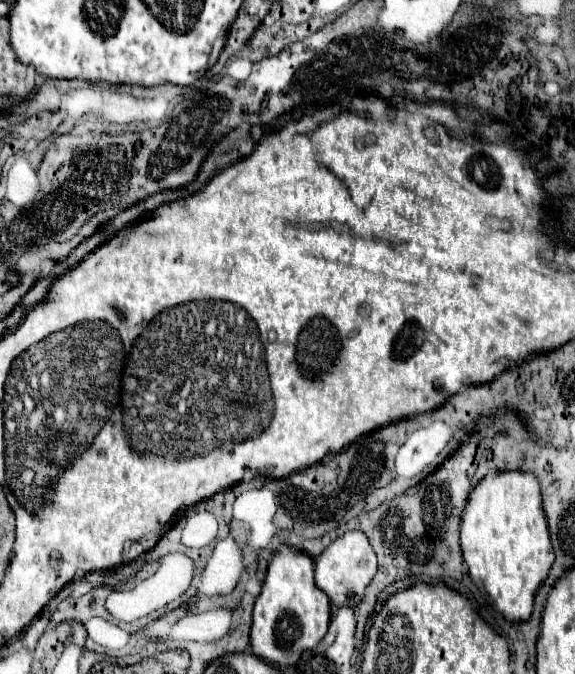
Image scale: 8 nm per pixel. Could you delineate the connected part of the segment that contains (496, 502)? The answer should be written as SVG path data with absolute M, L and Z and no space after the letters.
M521 471L489 473L469 493L461 519L463 519L461 521L461 549L463 549L463 559L467 563L473 583L491 597L493 607L499 613L503 613L505 619L527 621L533 611L535 593L555 561L555 551L551 545L537 479L531 473L521 473Z

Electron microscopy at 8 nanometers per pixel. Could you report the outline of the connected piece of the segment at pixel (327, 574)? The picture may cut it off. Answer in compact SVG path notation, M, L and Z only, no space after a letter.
M347 531L339 539L331 541L329 547L315 559L315 583L321 587L333 607L351 605L355 607L363 599L363 591L377 573L375 551L369 545L369 539L363 531Z

